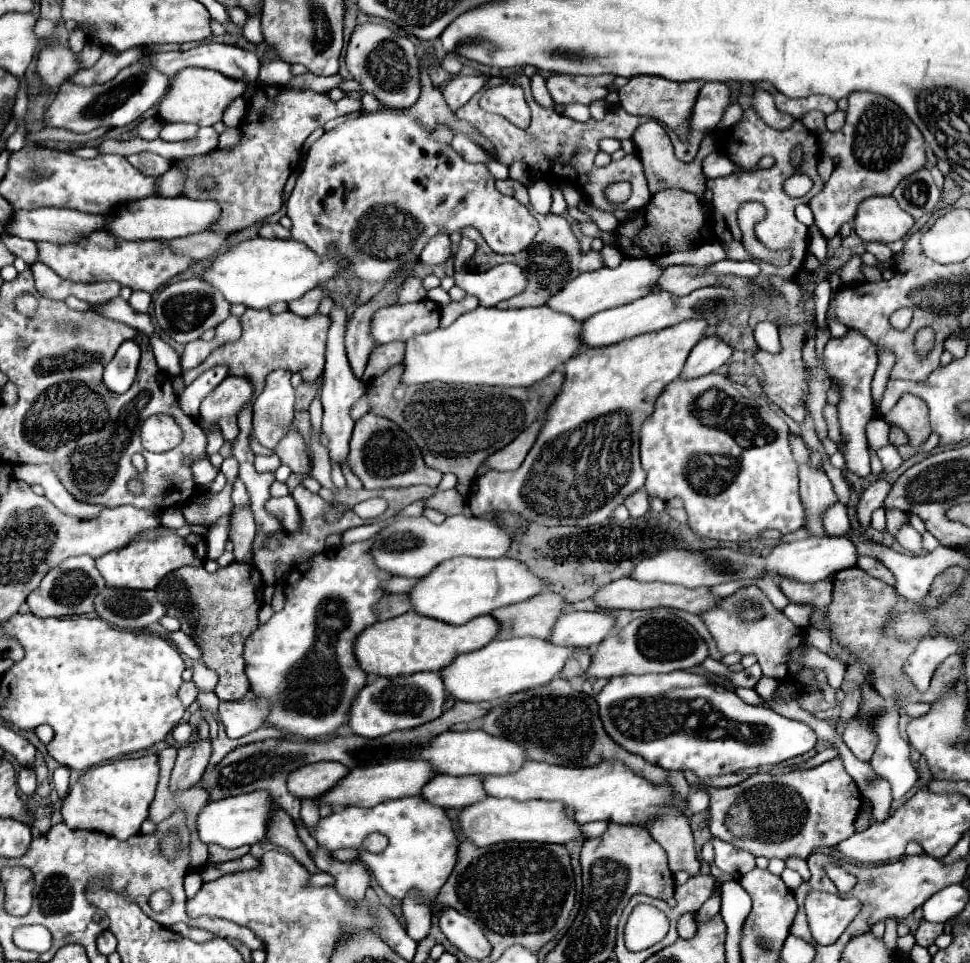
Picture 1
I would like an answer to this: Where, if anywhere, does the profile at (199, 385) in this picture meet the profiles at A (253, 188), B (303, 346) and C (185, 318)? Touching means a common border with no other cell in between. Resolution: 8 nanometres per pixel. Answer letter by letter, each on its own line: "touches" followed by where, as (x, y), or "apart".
A: apart
B: touches (210, 368)
C: apart

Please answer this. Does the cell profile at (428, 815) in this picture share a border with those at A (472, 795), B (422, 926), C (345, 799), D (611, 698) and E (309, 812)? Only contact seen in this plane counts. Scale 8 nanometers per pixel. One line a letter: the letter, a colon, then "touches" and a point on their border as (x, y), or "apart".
A: touches (432, 802)
B: touches (422, 903)
C: touches (381, 802)
D: apart
E: touches (314, 823)

